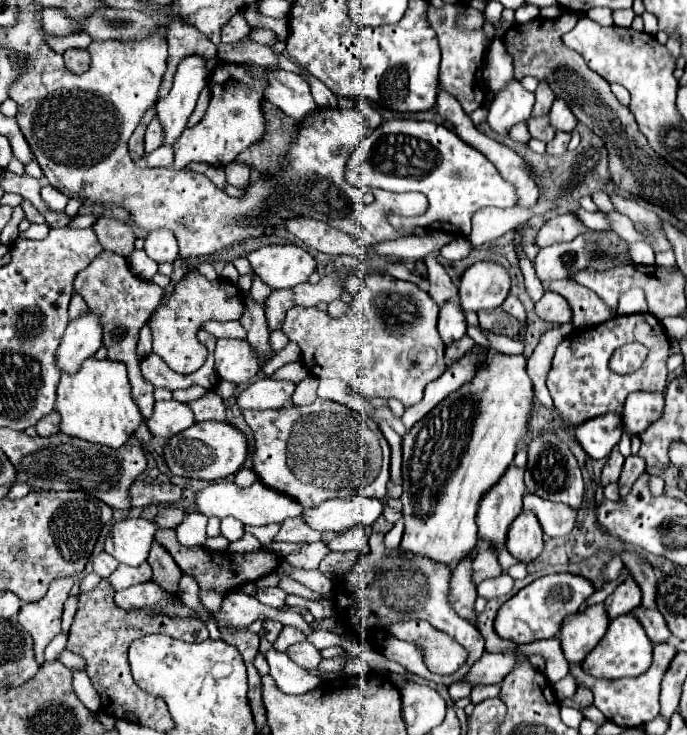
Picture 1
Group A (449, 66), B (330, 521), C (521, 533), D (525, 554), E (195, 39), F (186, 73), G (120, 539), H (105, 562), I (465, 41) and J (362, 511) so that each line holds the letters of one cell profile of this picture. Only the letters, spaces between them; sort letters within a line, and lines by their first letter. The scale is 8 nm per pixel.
A I
B J
C D
E
F
G
H

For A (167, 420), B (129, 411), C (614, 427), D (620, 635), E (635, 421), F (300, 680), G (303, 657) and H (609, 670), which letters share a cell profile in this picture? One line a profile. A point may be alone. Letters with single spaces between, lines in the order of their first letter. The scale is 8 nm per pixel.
A
B
C
D H
E
F
G

